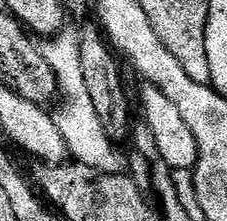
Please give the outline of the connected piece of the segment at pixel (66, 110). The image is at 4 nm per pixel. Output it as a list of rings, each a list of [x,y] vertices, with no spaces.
[[[66,28],[53,38],[47,39],[41,45],[43,55],[46,56],[50,68],[56,73],[58,94],[62,101],[59,103],[60,114],[55,115],[58,132],[66,140],[69,155],[75,161],[86,164],[90,168],[98,168],[102,172],[113,172],[112,146],[113,139],[104,135],[104,127],[98,120],[98,112],[94,112],[94,104],[90,95],[86,93],[86,80],[82,80],[82,58],[80,46],[80,33],[77,29]]]

